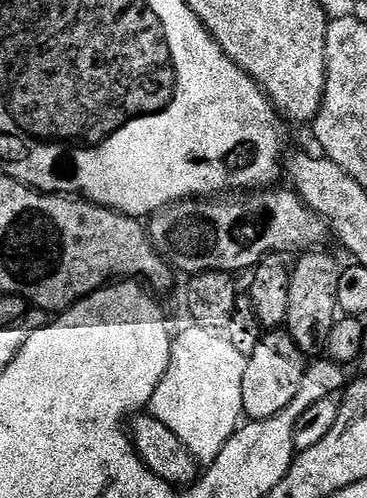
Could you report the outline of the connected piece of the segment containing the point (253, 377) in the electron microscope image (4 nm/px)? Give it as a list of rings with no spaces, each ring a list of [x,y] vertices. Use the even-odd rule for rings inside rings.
[[[277,328],[265,333],[258,348],[247,355],[245,375],[242,377],[243,417],[254,422],[264,422],[270,416],[278,416],[278,412],[282,412],[282,408],[286,408],[298,396],[305,369],[306,356],[287,332]]]

